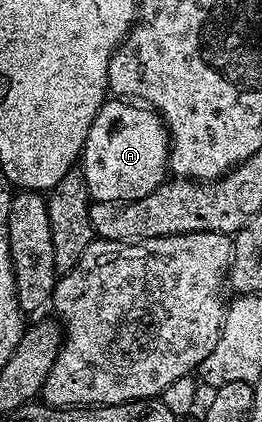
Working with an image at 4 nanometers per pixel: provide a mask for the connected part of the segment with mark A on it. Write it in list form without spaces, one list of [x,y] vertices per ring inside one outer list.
[[[121,97],[110,98],[101,106],[99,113],[95,113],[95,121],[91,121],[79,170],[85,176],[89,198],[94,203],[130,203],[139,197],[147,197],[147,193],[167,179],[169,130],[152,107]]]

